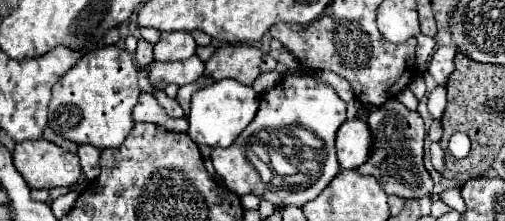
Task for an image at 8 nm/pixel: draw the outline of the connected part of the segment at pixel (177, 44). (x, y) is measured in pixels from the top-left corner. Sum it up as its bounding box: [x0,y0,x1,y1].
[154,31,196,63]

